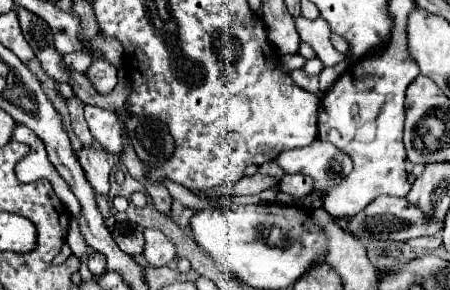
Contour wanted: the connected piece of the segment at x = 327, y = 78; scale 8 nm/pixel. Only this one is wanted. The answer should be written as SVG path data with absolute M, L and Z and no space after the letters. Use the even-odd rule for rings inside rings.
M339 62L339 64L333 66L333 68L323 68L321 74L319 74L319 94L321 94L323 90L331 88L333 82L335 82L335 78L339 78L339 74L341 74L345 68L347 68L345 62Z

